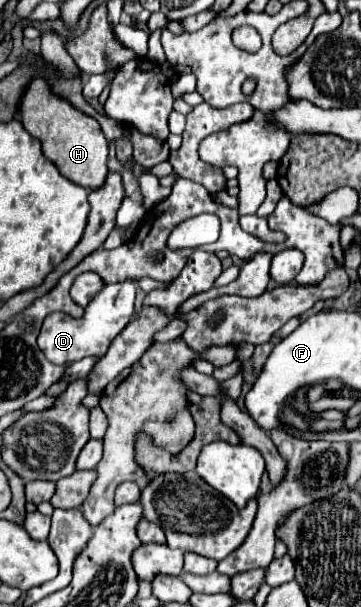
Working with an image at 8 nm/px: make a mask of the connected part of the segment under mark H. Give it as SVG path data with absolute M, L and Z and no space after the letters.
M34 77L26 85L22 103L18 103L16 117L30 135L42 141L44 155L52 163L56 163L64 177L86 189L96 189L104 183L108 173L108 139L104 137L94 117L84 115L70 101L58 99L58 95L50 91L50 83L46 83L46 77Z

